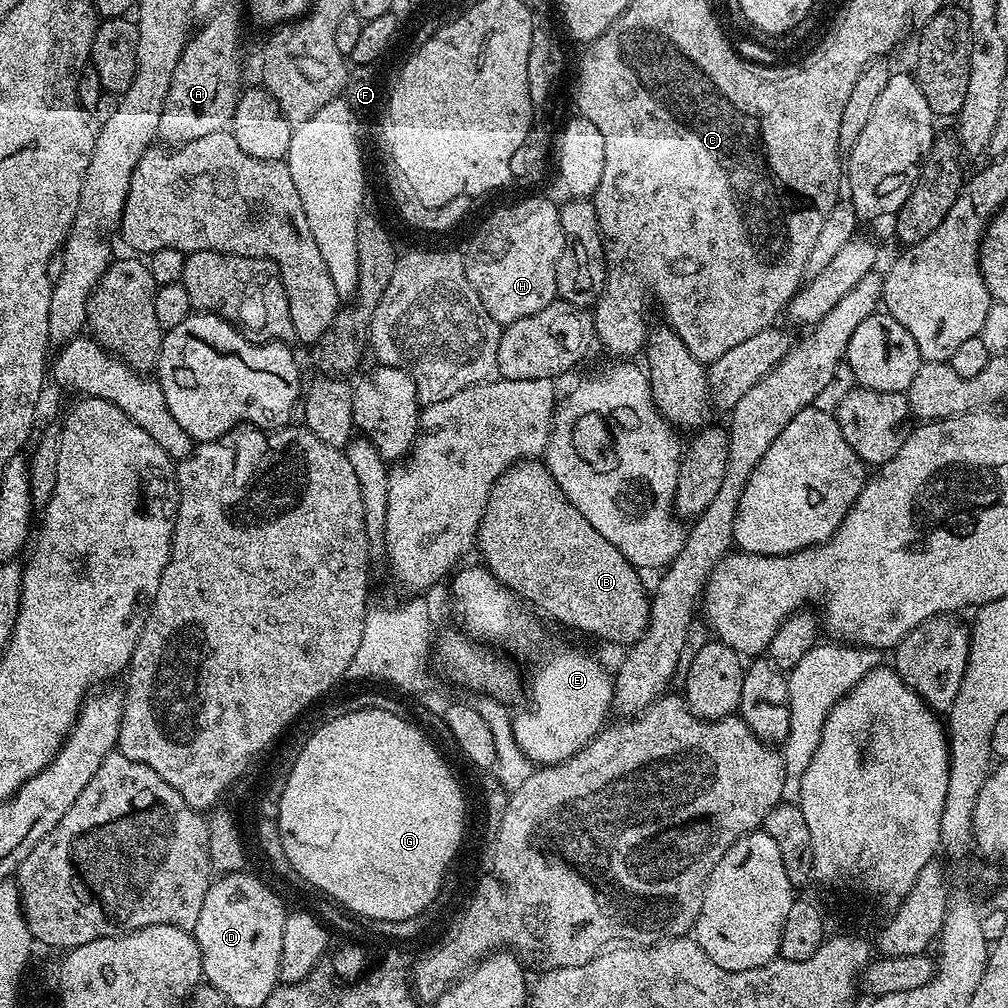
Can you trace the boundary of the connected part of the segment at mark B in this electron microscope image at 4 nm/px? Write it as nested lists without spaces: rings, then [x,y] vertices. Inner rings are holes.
[[[539,459],[522,460],[520,463],[512,465],[496,480],[495,486],[492,487],[488,495],[486,510],[482,514],[482,522],[476,531],[476,548],[478,553],[480,552],[481,558],[484,559],[481,560],[483,567],[487,568],[490,574],[494,574],[494,578],[502,586],[510,589],[521,601],[529,600],[538,611],[545,612],[550,619],[557,620],[558,623],[565,624],[566,627],[573,628],[576,632],[585,632],[588,636],[597,636],[598,639],[609,640],[612,644],[631,646],[640,639],[640,635],[646,630],[650,592],[649,589],[644,589],[644,584],[640,581],[641,573],[623,556],[618,550],[618,546],[610,546],[610,542],[606,542],[606,538],[602,538],[602,534],[598,534],[598,530],[594,530],[594,526],[590,526],[590,522],[586,522],[586,518],[582,518],[582,514],[578,514],[578,510],[569,502],[566,494],[562,494],[558,482],[554,482],[547,463],[541,462]]]

